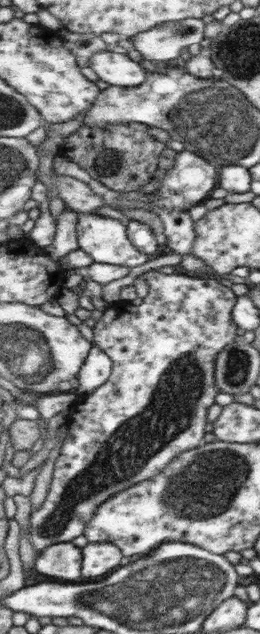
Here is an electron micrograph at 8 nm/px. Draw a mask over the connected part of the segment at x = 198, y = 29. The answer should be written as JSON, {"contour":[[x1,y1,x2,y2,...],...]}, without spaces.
{"contour":[[188,18,157,25,150,31,131,37,133,49,152,61,172,61,180,57,182,49,200,43,205,37,204,21]]}

